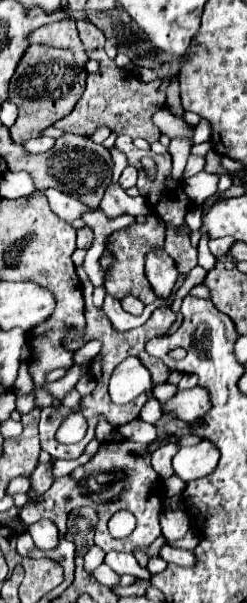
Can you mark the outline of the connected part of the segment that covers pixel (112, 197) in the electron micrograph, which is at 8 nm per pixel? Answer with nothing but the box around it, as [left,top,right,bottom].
[101,184,149,218]

